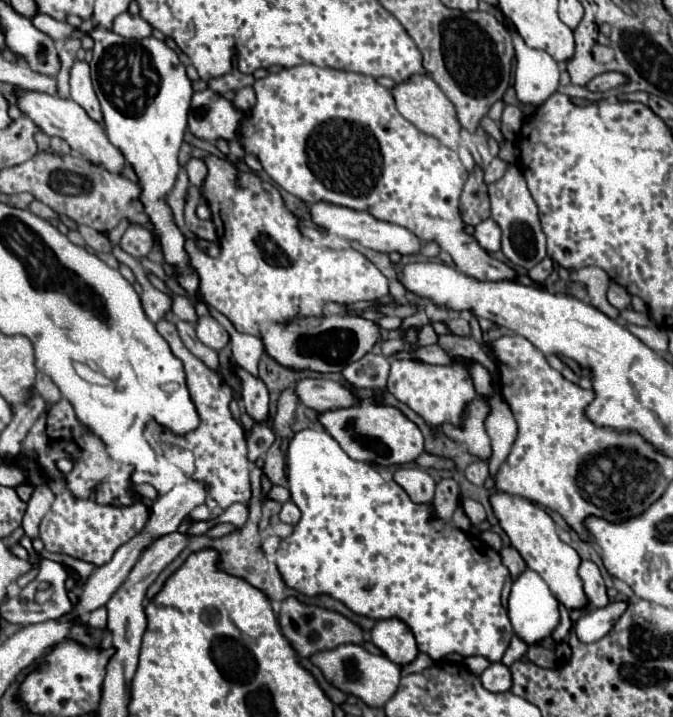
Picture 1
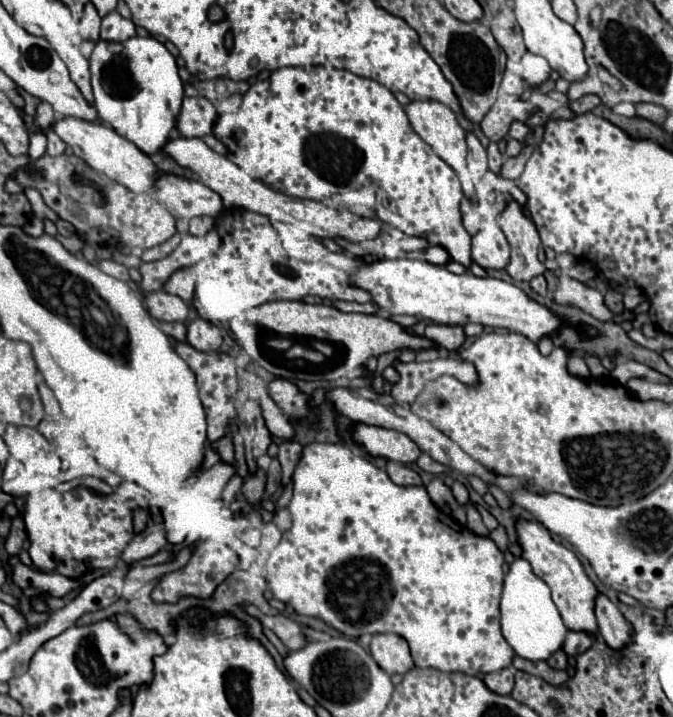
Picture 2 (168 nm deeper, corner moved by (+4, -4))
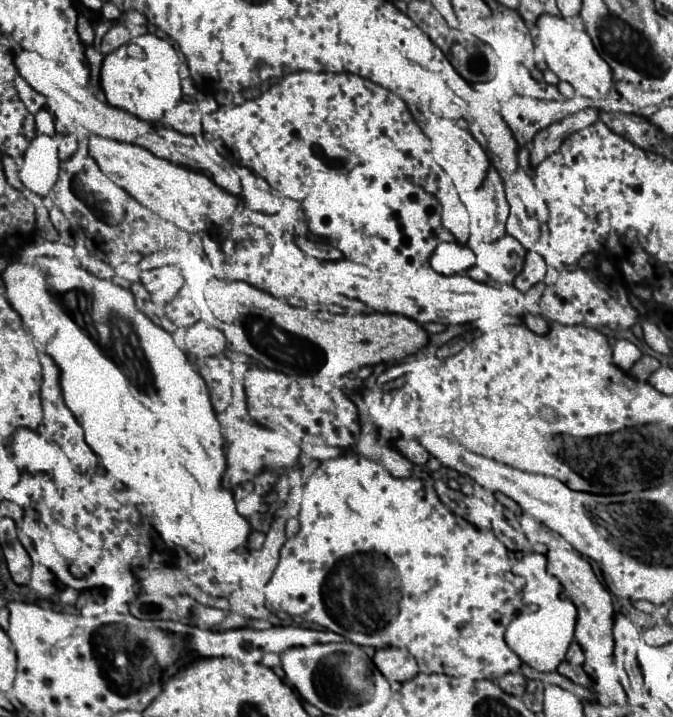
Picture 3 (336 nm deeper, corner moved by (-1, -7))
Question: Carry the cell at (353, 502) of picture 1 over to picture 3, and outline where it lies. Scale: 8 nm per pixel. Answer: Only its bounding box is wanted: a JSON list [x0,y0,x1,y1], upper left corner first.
[266,456,524,682]

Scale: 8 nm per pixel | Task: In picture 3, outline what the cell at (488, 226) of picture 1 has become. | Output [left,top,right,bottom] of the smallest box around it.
[476,234,526,282]

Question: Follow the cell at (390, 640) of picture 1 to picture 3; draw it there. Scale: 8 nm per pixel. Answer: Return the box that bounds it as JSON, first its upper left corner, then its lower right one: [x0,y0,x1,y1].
[374,648,418,682]

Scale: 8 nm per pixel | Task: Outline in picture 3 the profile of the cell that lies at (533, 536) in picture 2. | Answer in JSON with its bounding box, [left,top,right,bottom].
[548,550,614,664]

